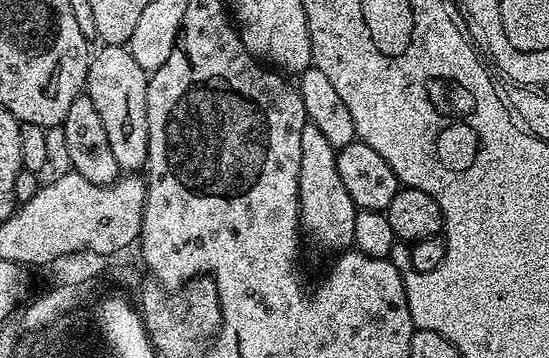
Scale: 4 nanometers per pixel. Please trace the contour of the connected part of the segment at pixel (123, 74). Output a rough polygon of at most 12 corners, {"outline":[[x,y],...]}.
{"outline":[[121,45],[87,62],[120,170],[144,168],[149,74]]}

